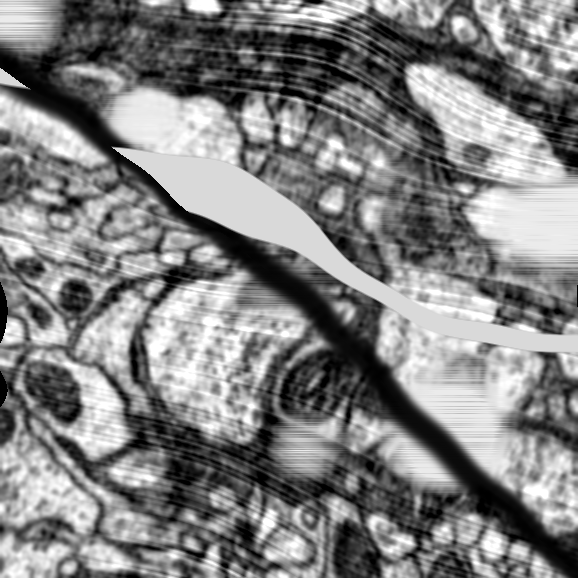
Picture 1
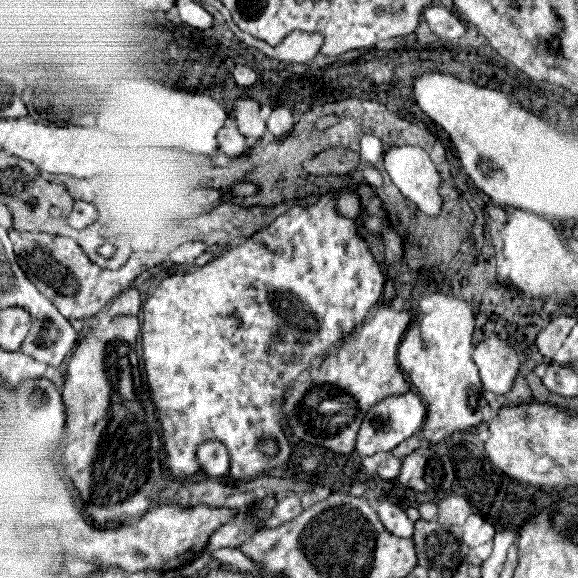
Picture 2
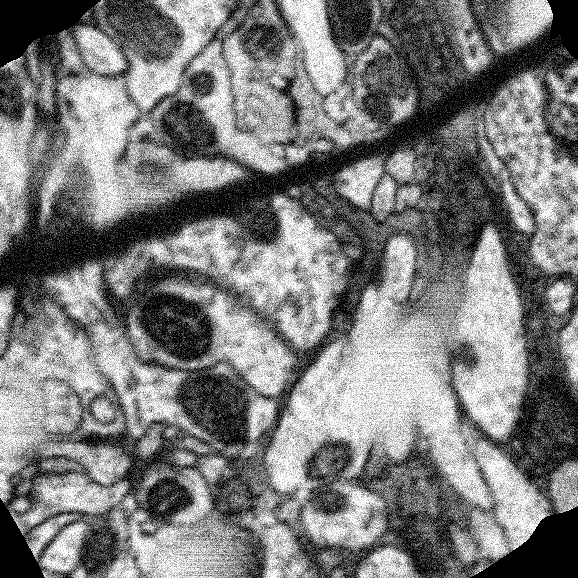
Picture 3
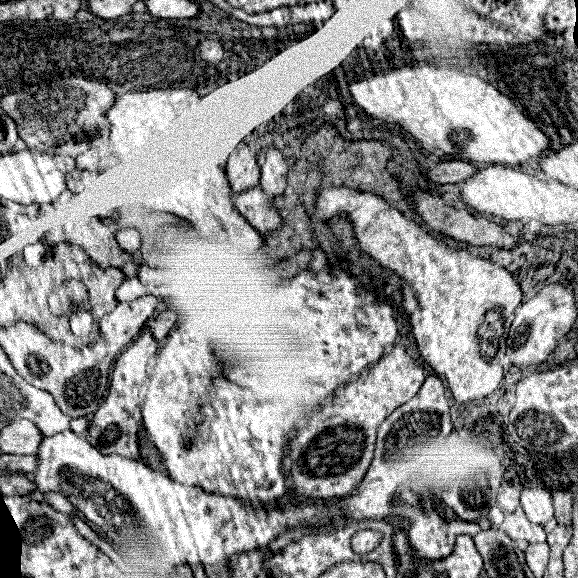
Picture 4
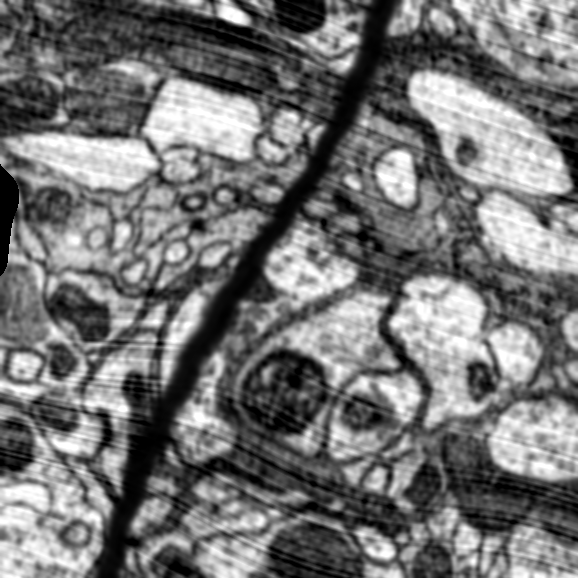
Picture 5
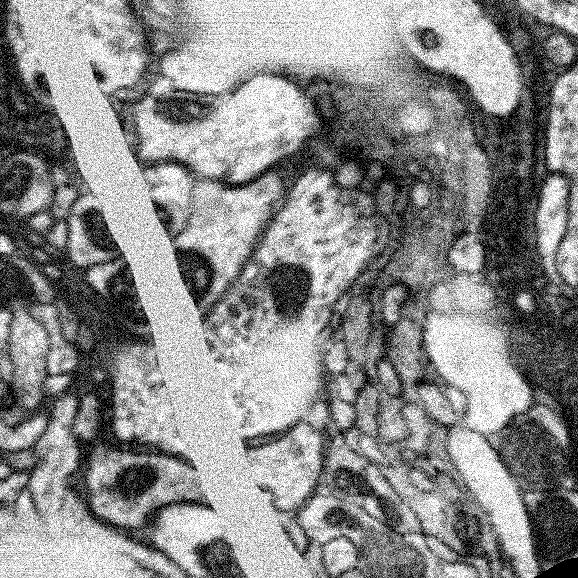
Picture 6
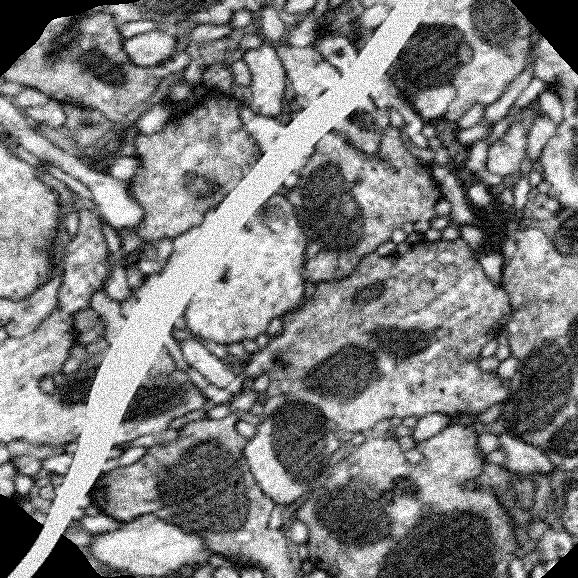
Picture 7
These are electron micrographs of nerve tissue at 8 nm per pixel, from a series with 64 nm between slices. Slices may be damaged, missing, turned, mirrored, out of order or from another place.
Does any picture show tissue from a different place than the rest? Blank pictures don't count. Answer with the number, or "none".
7

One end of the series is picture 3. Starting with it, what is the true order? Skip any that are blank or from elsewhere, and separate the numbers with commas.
3, 4, 1, 6, 5, 2

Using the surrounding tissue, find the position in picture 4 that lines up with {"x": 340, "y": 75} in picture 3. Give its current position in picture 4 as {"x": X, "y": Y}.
{"x": 38, "y": 162}

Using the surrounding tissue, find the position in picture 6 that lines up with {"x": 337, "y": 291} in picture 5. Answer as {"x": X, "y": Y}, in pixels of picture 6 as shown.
{"x": 287, "y": 206}

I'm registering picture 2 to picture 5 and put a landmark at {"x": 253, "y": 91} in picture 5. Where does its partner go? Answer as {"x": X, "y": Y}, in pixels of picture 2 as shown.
{"x": 219, "y": 92}

